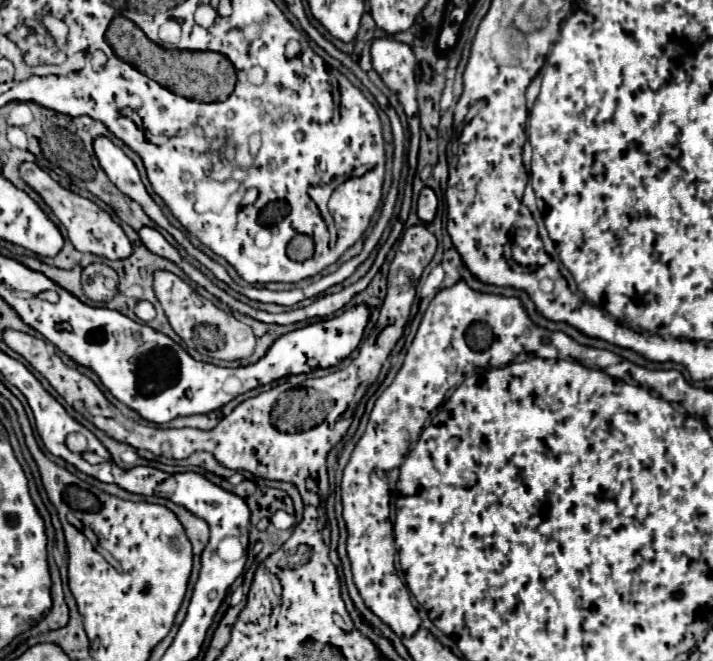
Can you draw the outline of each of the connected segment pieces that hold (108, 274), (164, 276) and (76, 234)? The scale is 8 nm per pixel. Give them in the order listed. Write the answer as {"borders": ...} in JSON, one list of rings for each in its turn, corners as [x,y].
{"borders":[[[[92,263],[82,269],[82,289],[92,301],[108,303],[118,293],[118,275],[104,263]]],[[[156,271],[154,273],[154,291],[156,297],[172,325],[172,329],[182,337],[188,349],[196,349],[200,355],[212,357],[222,361],[234,361],[248,358],[254,353],[256,337],[252,329],[234,315],[228,315],[226,311],[218,309],[212,301],[200,297],[188,283],[184,283],[180,277],[168,271]]],[[[22,163],[20,165],[20,177],[26,185],[30,185],[42,199],[44,203],[54,211],[54,215],[60,219],[60,223],[66,227],[68,231],[68,239],[70,243],[82,251],[82,253],[94,253],[106,259],[124,259],[132,253],[130,241],[124,235],[122,227],[118,223],[112,221],[112,217],[102,211],[96,203],[92,203],[90,199],[84,199],[68,189],[62,189],[48,173],[44,173],[36,163]]]]}

